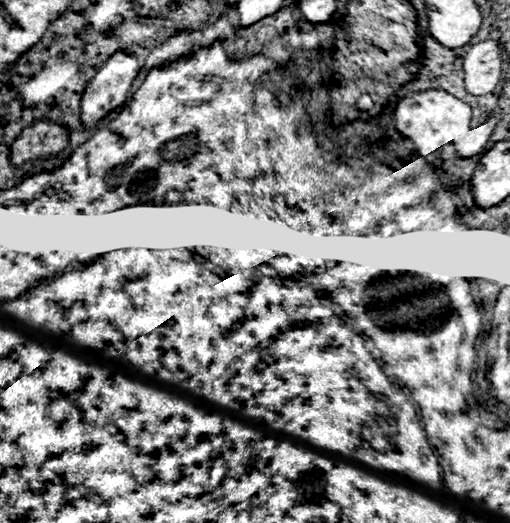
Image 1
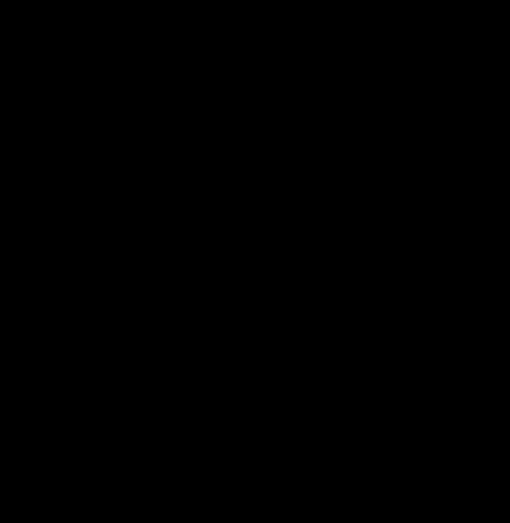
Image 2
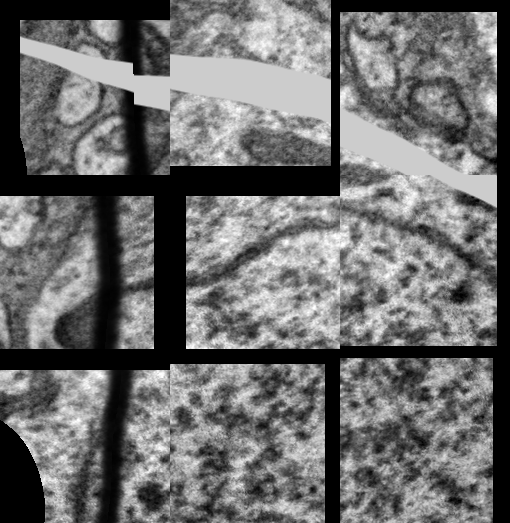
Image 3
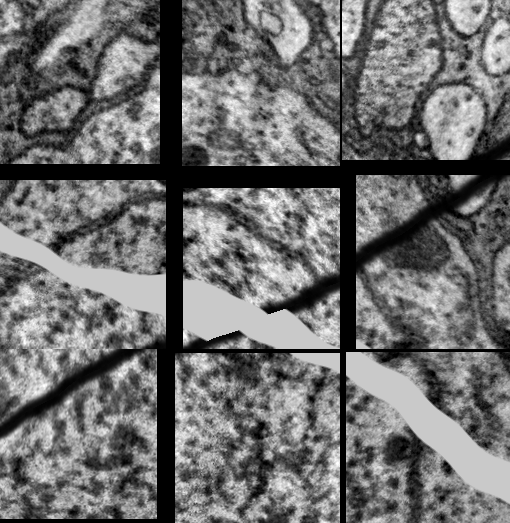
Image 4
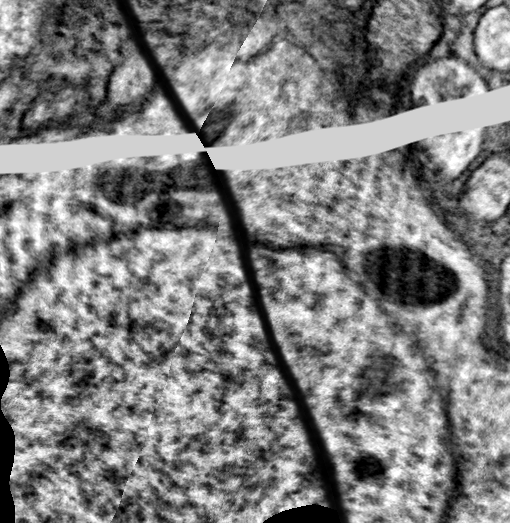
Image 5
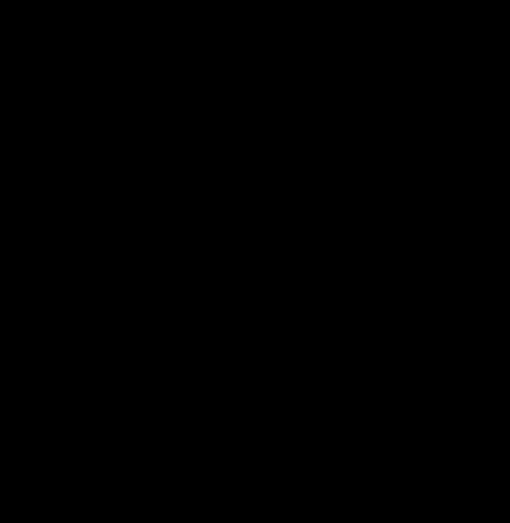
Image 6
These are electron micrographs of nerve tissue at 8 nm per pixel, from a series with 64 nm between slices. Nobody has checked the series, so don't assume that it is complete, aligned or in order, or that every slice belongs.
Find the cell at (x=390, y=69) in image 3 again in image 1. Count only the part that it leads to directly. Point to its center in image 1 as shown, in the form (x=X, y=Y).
(x=109, y=89)

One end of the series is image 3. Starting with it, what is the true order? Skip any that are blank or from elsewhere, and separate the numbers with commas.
3, 5, 1, 4

